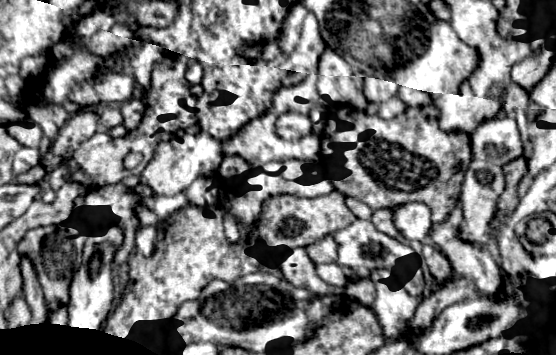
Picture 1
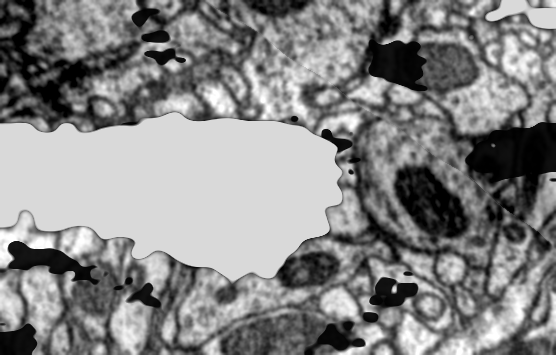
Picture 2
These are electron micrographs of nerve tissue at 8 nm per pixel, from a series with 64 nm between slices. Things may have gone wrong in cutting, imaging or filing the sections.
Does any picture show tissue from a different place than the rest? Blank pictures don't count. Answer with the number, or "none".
none

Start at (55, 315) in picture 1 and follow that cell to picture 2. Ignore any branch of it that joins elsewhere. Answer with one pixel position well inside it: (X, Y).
(100, 351)

